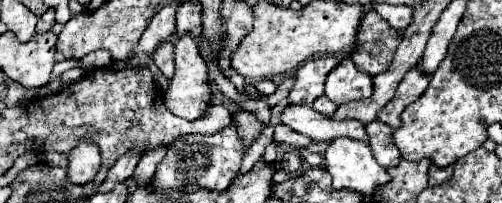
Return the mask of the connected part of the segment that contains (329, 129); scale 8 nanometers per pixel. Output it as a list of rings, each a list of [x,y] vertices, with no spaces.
[[[286,105],[280,113],[280,123],[288,125],[296,133],[302,133],[314,141],[332,141],[336,137],[352,137],[368,141],[364,123],[360,121],[330,121],[312,107]]]

